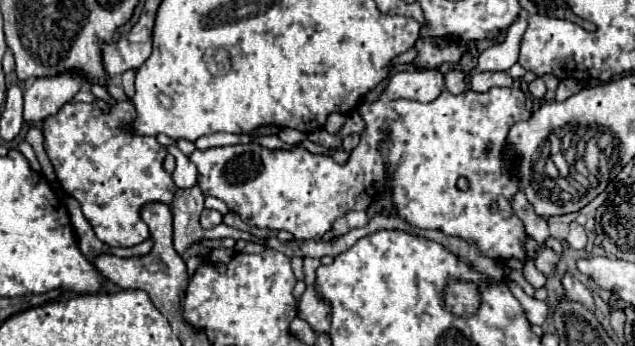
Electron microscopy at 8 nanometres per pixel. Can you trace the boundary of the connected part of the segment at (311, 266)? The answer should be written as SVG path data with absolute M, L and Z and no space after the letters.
M303 259L303 271L305 271L305 283L313 285L315 283L315 269L321 265L319 259Z

